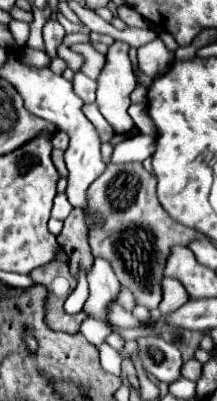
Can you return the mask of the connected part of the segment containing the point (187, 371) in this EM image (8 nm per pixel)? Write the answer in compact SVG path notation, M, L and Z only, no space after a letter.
M189 359L183 363L181 367L181 377L189 379L189 381L197 381L201 375L201 363L197 359Z

